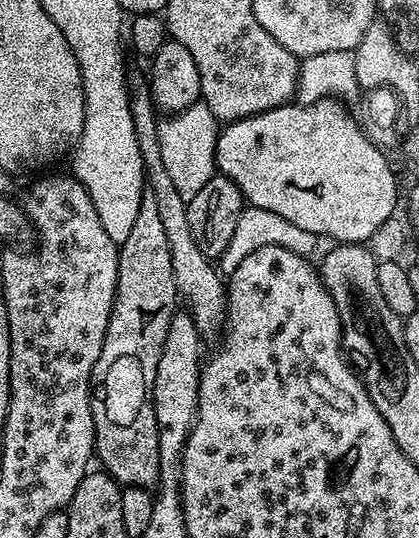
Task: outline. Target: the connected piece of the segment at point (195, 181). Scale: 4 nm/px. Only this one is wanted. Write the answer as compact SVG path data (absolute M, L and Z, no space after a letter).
M200 100L181 112L164 117L158 125L161 160L164 161L177 192L189 200L197 196L197 192L201 192L201 188L205 188L205 184L217 173L215 149L221 129L220 123Z

